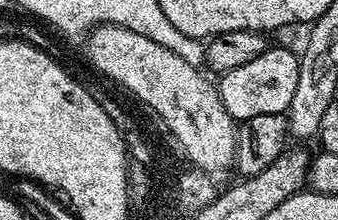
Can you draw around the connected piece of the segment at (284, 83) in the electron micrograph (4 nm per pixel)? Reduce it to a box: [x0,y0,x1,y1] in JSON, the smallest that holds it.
[219,45,300,123]

